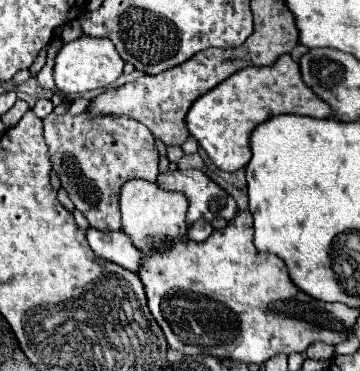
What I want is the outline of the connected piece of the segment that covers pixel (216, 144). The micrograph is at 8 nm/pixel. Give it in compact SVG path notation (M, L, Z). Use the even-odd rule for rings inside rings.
M289 54L277 58L273 66L257 68L249 66L213 90L197 98L197 102L189 108L185 124L189 134L197 140L197 144L207 152L209 160L223 172L237 172L249 162L249 134L251 130L277 114L305 114L313 118L329 118L331 108L321 98L317 98L309 86L303 84L299 74L299 64L293 62Z

